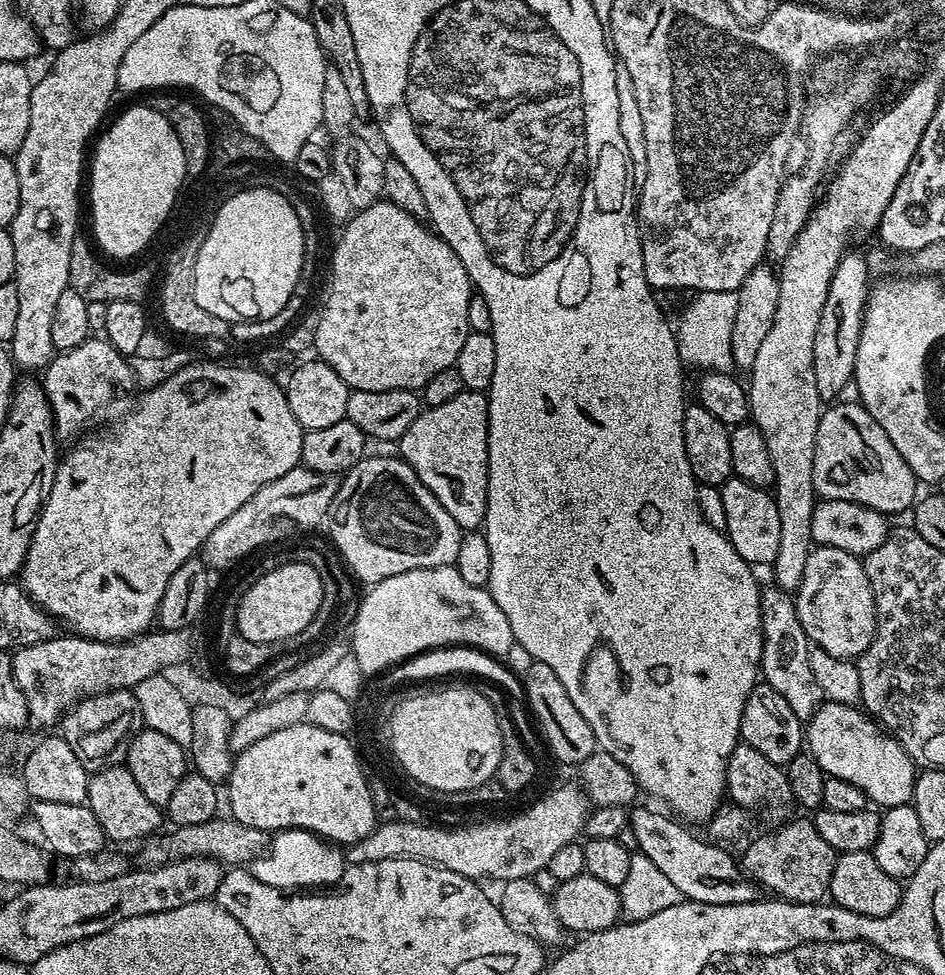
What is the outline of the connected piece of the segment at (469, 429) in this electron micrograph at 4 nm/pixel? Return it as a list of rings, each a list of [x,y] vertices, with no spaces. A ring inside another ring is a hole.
[[[465,390],[458,393],[454,398],[450,398],[450,402],[442,402],[442,406],[425,407],[420,416],[414,418],[410,430],[406,430],[406,434],[399,440],[398,448],[400,448],[399,455],[416,471],[420,481],[430,490],[430,494],[434,494],[434,498],[438,498],[438,502],[442,502],[446,514],[450,514],[450,518],[454,518],[454,522],[461,530],[476,530],[483,525],[486,506],[488,505],[488,398],[485,393]]]

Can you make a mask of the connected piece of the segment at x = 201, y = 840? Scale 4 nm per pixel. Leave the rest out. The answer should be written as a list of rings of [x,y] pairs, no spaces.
[[[213,818],[198,826],[177,827],[176,833],[165,844],[152,844],[144,856],[149,865],[167,864],[169,861],[185,860],[191,856],[205,856],[222,866],[248,866],[269,849],[270,836],[263,828],[246,826],[231,818]]]

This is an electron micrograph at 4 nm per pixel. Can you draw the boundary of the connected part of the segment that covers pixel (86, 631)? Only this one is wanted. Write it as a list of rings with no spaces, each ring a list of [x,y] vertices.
[[[185,363],[160,384],[141,391],[136,409],[121,422],[120,429],[113,436],[88,436],[81,444],[74,445],[65,456],[63,453],[56,466],[56,479],[45,495],[32,529],[32,541],[24,566],[18,573],[19,583],[29,598],[53,620],[63,627],[65,624],[68,627],[65,629],[78,636],[87,636],[90,640],[119,642],[149,631],[156,619],[166,582],[170,582],[174,570],[178,570],[182,562],[193,559],[203,549],[204,540],[210,538],[210,534],[218,530],[218,526],[222,526],[222,522],[226,522],[226,518],[230,518],[230,514],[234,514],[234,510],[238,510],[259,488],[282,478],[282,474],[300,464],[305,429],[294,418],[285,389],[281,385],[279,388],[271,378],[267,371],[260,371],[256,366],[239,368],[236,364]]]

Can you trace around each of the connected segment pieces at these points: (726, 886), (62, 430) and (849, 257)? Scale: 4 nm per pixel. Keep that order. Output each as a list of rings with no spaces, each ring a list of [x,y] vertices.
[[[635,808],[631,809],[628,827],[634,830],[634,835],[638,838],[638,852],[650,858],[650,861],[670,878],[684,900],[693,900],[699,904],[754,904],[757,902],[757,885],[744,875],[737,857],[735,860],[724,849],[727,847],[717,846],[707,839],[699,840],[694,833],[684,829],[687,827],[679,819],[671,815],[663,816],[652,808]]]
[[[89,338],[83,340],[78,346],[70,350],[53,355],[47,368],[43,369],[42,387],[48,405],[52,411],[52,423],[57,437],[72,436],[83,424],[88,424],[95,418],[96,412],[100,412],[119,392],[124,392],[134,384],[134,373],[131,363],[126,359],[107,338]]]
[[[845,252],[834,270],[834,278],[830,278],[822,318],[818,318],[818,334],[814,334],[814,382],[818,385],[821,401],[835,401],[842,386],[854,378],[860,324],[864,320],[864,303],[870,291],[868,281],[870,275],[865,253]]]

